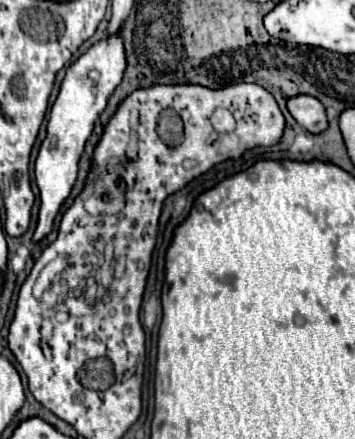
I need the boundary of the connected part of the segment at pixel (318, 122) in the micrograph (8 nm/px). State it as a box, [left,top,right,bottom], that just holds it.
[288,95,328,133]

